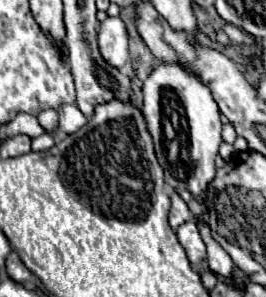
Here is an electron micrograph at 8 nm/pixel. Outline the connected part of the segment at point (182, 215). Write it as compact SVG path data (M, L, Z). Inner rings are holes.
M171 192L171 210L169 210L169 226L175 230L179 228L183 222L191 220L193 214L189 212L187 204L183 202L183 198L177 192Z

